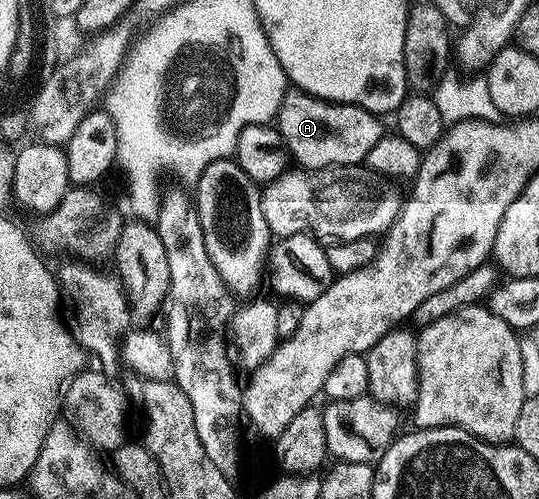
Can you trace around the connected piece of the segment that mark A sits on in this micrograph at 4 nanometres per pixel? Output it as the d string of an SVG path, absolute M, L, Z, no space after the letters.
M298 88L288 89L277 115L277 129L288 155L295 158L300 167L305 170L325 169L330 166L358 167L367 157L367 153L383 137L385 127L382 126L380 115L370 114L365 108L354 106L348 102L326 102L316 98L314 94L306 94Z

